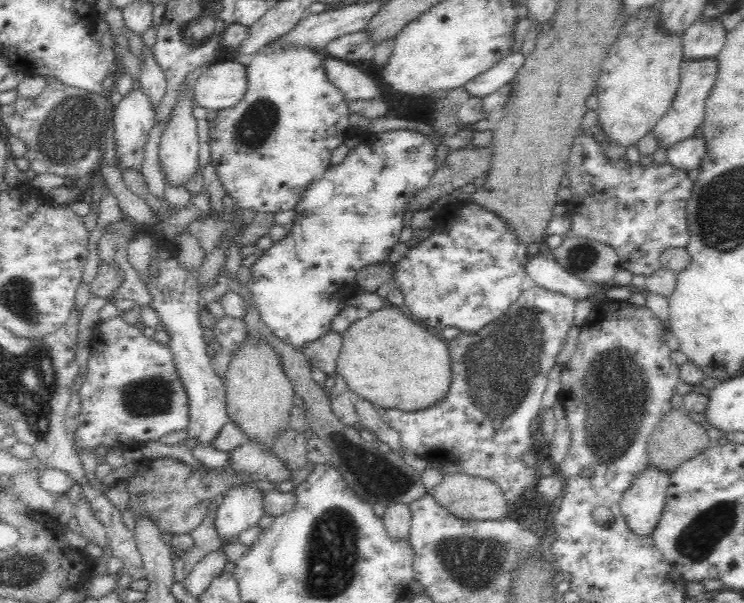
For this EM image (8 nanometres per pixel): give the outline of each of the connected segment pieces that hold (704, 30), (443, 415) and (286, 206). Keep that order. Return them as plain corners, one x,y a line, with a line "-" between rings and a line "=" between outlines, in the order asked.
720,18
712,21
696,19
696,22
681,36
683,58
685,60
714,59
724,47
726,34
=
533,285
523,291
518,300
500,318
476,332
461,331
456,338
447,342
452,380
443,400
414,413
376,407
380,419
399,435
404,450
427,462
449,461
458,464
462,467
463,474
494,482
504,493
510,510
516,512
524,504
526,494
538,482
536,470
527,468
522,456
523,453
532,454
531,431
536,428
542,415
541,402
547,389
548,375
557,364
558,353
569,330
576,326
575,302
574,298
564,293
=
268,45
268,48
259,51
246,60
246,94
244,94
242,100
236,106
232,106
232,108
216,111
216,117
209,121
210,164
214,167
224,191
236,202
236,210
252,210
257,213
274,214
292,210
302,199
308,185
312,181
322,178
324,171
331,166
330,156
332,156
332,151
344,142
346,130
351,127
349,123
351,112
348,109
348,105
346,105
344,95
328,81
328,77
324,73
322,55
322,53
307,50
306,48
286,48
285,50
285,48
271,48

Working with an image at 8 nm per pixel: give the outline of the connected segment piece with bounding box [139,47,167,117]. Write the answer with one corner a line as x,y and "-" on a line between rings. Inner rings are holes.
144,47
144,64
141,66
142,73
139,76
140,89
152,103
154,117
159,108
161,100
167,91
166,77
160,66
157,66
151,49

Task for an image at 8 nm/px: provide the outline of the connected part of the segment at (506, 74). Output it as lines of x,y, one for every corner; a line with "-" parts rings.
522,52
509,54
486,72
478,74
466,84
463,84
462,87
470,97
482,98
498,90
501,86
511,83
512,79
518,74
518,70
524,65
524,62

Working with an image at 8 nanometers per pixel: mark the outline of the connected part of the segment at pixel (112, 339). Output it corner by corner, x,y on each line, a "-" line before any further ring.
121,317
105,319
94,330
88,359
88,375
80,385
80,426
76,431
75,450
140,448
170,432
187,430
190,424
189,399
179,377
170,347
142,334
141,326
127,324

